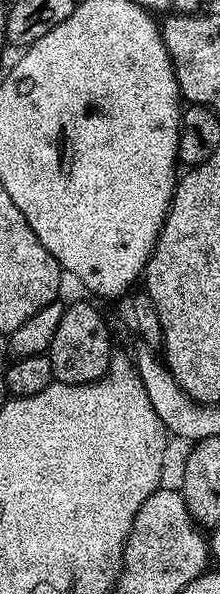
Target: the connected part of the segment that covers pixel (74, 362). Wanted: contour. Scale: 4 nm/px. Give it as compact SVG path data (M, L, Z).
M86 300L66 304L62 310L60 326L52 334L49 358L52 362L55 381L59 384L95 384L110 368L110 332L106 320Z

